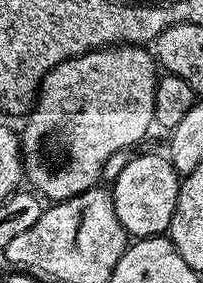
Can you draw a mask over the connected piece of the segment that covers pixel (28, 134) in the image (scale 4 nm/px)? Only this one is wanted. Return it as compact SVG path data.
M112 45L69 58L47 74L33 109L20 128L22 171L33 192L50 203L72 199L102 181L101 169L113 152L129 150L145 139L146 132L154 125L154 96L160 76L155 58L145 52L145 48L136 45Z

